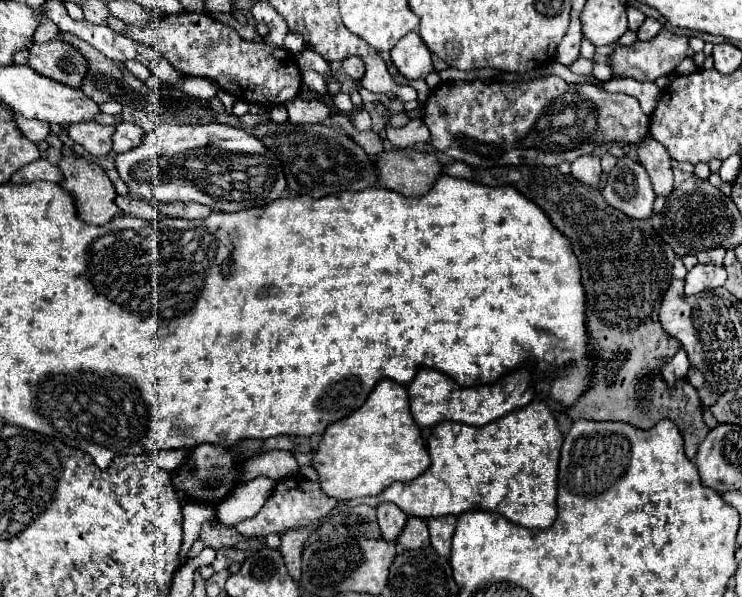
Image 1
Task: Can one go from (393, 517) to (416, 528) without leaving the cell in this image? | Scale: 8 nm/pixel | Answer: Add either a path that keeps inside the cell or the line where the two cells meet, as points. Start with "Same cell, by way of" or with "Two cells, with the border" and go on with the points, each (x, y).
Two cells, with the border (396, 542), (396, 540), (399, 538), (399, 535), (401, 534), (401, 531), (403, 530), (403, 527), (405, 527), (405, 525), (407, 524), (408, 517)

